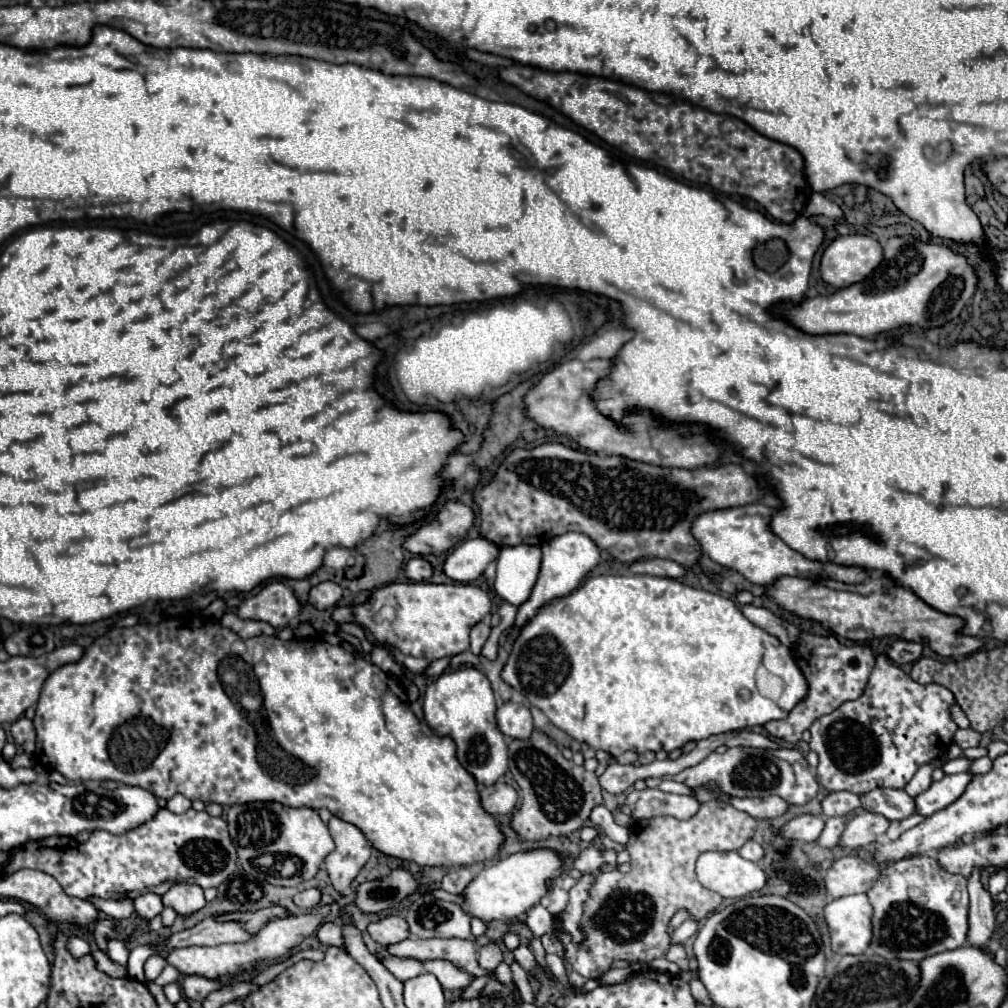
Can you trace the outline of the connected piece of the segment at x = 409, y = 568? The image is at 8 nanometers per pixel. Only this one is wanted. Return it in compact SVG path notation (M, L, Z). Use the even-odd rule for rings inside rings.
M412 557L404 567L404 575L410 581L428 581L432 577L432 565L422 557Z

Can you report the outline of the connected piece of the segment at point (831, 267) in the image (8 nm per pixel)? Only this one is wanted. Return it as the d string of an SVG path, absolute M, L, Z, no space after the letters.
M840 235L822 255L822 279L834 287L848 287L870 275L882 261L882 247L870 235Z

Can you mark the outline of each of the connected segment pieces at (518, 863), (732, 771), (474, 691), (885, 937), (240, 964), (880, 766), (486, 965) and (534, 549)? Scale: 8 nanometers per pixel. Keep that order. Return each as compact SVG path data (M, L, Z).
M548 849L516 853L508 859L494 861L492 865L484 865L476 873L472 883L466 887L466 891L464 891L466 909L470 911L470 915L474 915L482 921L518 917L520 913L534 907L542 895L546 895L546 891L548 891L546 881L556 879L558 875L562 875L562 863L560 863L558 855Z
M732 747L726 753L710 753L704 761L694 767L684 769L672 777L674 781L686 783L688 787L714 783L722 793L730 797L770 797L780 795L786 801L792 797L792 767L790 763L778 759L772 751L750 749L750 747Z
M462 667L458 671L442 673L424 693L426 723L436 735L448 735L456 743L460 765L480 785L494 785L508 769L506 739L496 727L496 703L490 689L490 681L474 667Z
M914 855L904 857L902 861L892 861L880 873L878 883L866 893L874 915L872 915L872 941L870 951L874 955L886 959L906 959L906 961L922 961L924 957L962 947L966 943L968 933L968 889L966 877L956 873L946 873L938 859L932 855Z
M320 903L310 913L270 921L264 929L260 929L258 937L254 937L248 943L226 943L226 945L216 945L216 947L174 949L166 961L170 965L174 965L182 975L202 975L202 977L208 977L208 979L216 979L220 975L236 975L242 969L252 971L254 963L258 963L258 961L284 957L292 947L300 945L306 937L316 933L318 925L322 925L322 921L326 921L328 917L330 917L330 903Z
M878 655L864 693L856 701L844 703L830 715L818 717L810 727L810 749L820 759L816 769L818 783L828 791L850 791L856 795L876 787L902 789L924 763L942 757L952 745L952 737L958 729L948 713L948 707L952 703L954 695L946 687L936 683L920 685L900 667L888 663L884 655Z
M486 943L480 947L480 953L478 953L478 963L482 969L486 971L492 971L496 969L500 963L502 963L502 949L496 945L496 943Z
M536 545L504 546L496 559L496 593L518 607L530 599L540 571L542 551Z

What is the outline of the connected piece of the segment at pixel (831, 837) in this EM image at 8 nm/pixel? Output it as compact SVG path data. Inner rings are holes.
M828 817L824 829L822 829L820 837L818 837L818 845L822 845L822 847L834 847L840 841L842 829L844 829L842 817Z

